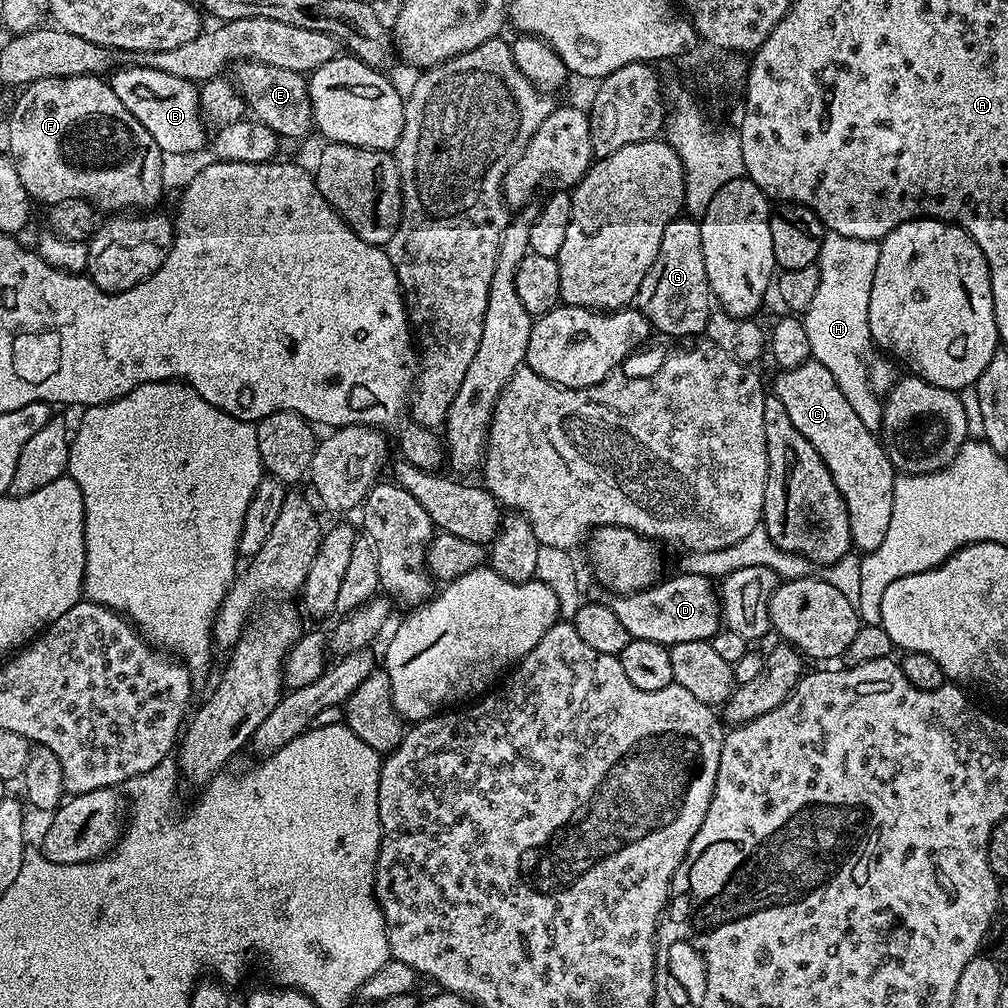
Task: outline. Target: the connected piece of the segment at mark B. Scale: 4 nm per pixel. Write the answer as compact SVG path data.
M117 68L111 73L110 83L114 94L118 94L122 106L150 130L150 138L158 142L161 152L172 156L188 156L191 152L205 151L206 136L204 140L205 117L200 111L200 90L193 81L174 78L174 74L162 74L162 70L153 68Z

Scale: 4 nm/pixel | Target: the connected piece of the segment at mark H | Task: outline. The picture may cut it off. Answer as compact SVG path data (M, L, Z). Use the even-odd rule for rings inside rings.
M825 231L824 241L820 247L820 257L815 262L816 267L820 269L820 273L818 274L818 290L814 294L814 299L810 301L810 306L802 313L802 321L810 344L811 359L822 362L822 366L826 366L826 370L830 370L830 374L834 374L834 382L838 382L838 390L842 390L842 394L845 396L846 402L850 402L854 414L858 414L858 419L862 422L862 426L866 426L866 430L874 433L880 432L880 423L882 422L882 414L884 413L884 405L881 397L872 391L872 387L868 382L868 366L870 363L868 351L873 351L874 348L874 341L870 334L870 326L868 325L868 319L870 318L870 286L874 286L874 270L878 270L879 253L880 246L877 241L863 240L862 238L846 238L846 234Z

